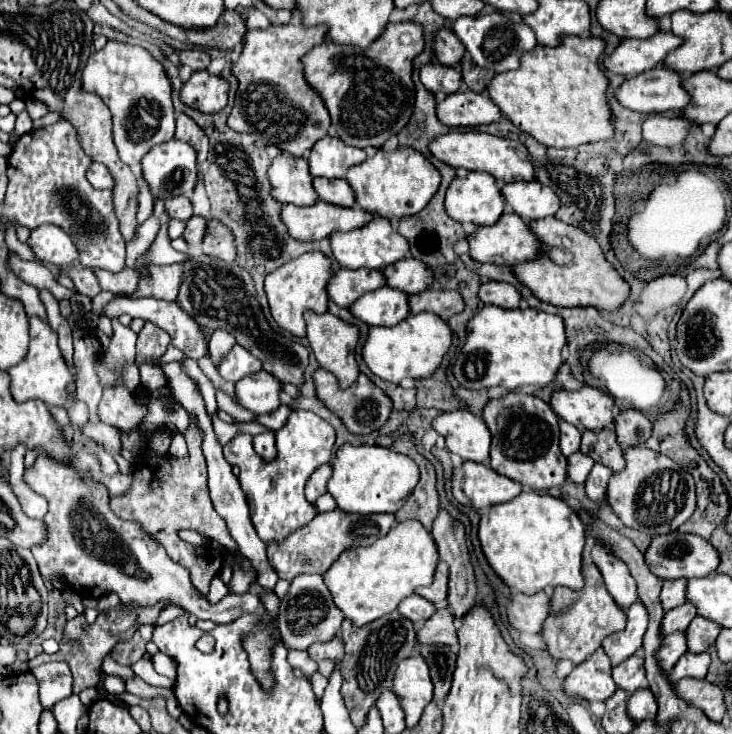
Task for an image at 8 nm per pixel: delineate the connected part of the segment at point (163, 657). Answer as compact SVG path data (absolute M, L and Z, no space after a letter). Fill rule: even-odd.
M157 652L157 654L153 656L153 668L155 668L159 674L175 676L175 664L173 664L173 660L171 660L167 654L163 654L163 652Z

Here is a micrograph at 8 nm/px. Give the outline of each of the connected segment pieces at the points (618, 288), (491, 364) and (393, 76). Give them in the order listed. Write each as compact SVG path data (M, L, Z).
M553 216L529 222L531 230L545 242L547 248L559 248L569 254L567 264L555 264L549 254L543 254L535 262L525 262L519 266L513 266L513 272L517 278L531 288L531 292L553 306L593 306L597 310L607 310L607 312L617 312L625 304L625 300L631 294L631 286L619 276L613 264L607 262L601 246L595 242L593 236L585 234L581 228L569 226L565 222L555 220Z
M483 306L483 310L467 324L467 344L463 346L453 374L471 390L503 386L509 390L521 386L553 384L563 366L563 348L567 344L563 318L535 308L505 310L499 306Z
M395 22L389 24L381 38L367 50L341 46L327 40L303 56L305 80L325 100L325 106L331 114L331 124L345 144L357 148L379 148L389 136L399 134L407 126L415 110L415 92L411 80L413 58L417 58L423 48L425 36L421 24Z

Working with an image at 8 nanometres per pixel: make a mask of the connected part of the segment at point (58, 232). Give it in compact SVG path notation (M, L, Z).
M45 224L31 230L31 238L27 240L27 244L35 252L35 256L45 264L69 266L79 258L71 238L65 236L65 230L53 224Z

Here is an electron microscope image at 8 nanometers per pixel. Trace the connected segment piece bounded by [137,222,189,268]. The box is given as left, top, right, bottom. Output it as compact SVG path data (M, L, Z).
M167 222L161 224L161 230L157 234L157 238L153 240L153 244L149 246L149 250L145 250L145 254L141 254L137 258L137 268L145 266L145 262L149 264L171 264L171 262L185 262L189 258L189 254L181 254L171 246L171 238L167 234Z

